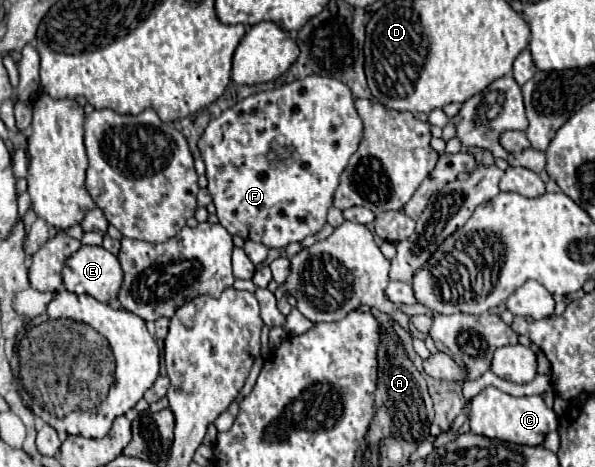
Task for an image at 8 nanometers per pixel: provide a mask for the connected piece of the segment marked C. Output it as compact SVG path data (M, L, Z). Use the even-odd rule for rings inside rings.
M493 386L483 388L473 400L471 400L471 412L469 412L471 430L475 434L497 438L513 444L525 444L525 446L541 446L545 436L553 430L557 430L557 414L545 406L541 396L509 396Z

